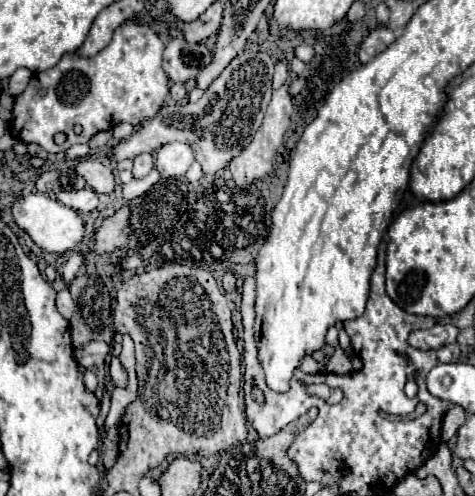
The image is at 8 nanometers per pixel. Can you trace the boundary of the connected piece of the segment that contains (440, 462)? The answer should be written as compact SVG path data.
M440 443L438 451L422 465L416 469L416 477L424 479L427 476L446 475L446 479L456 479L454 475L454 469L452 469L452 455L450 455L450 449L446 447L446 443Z

